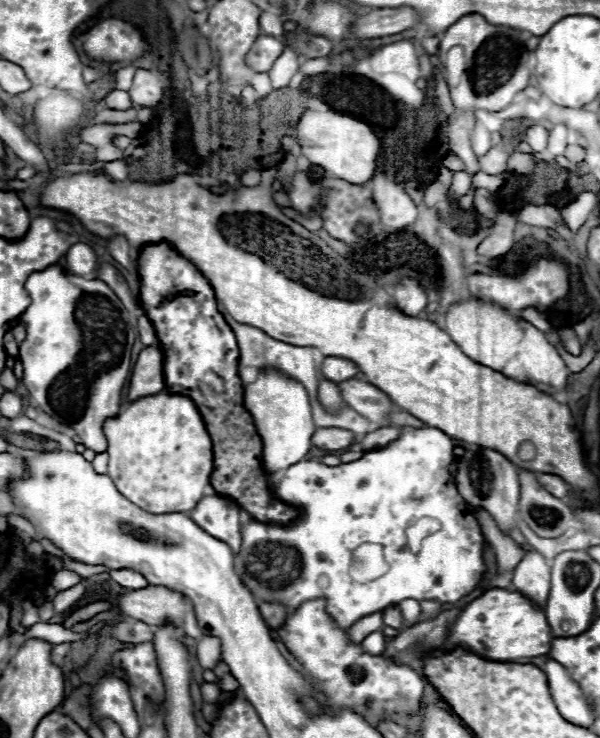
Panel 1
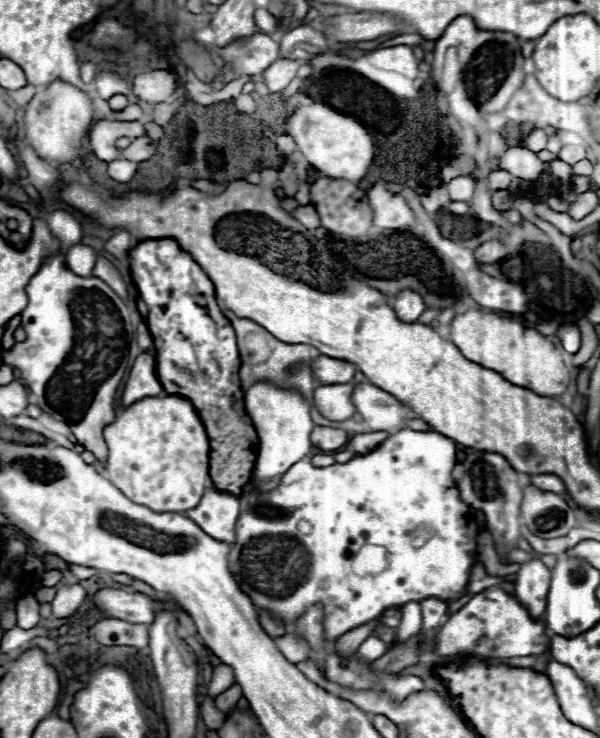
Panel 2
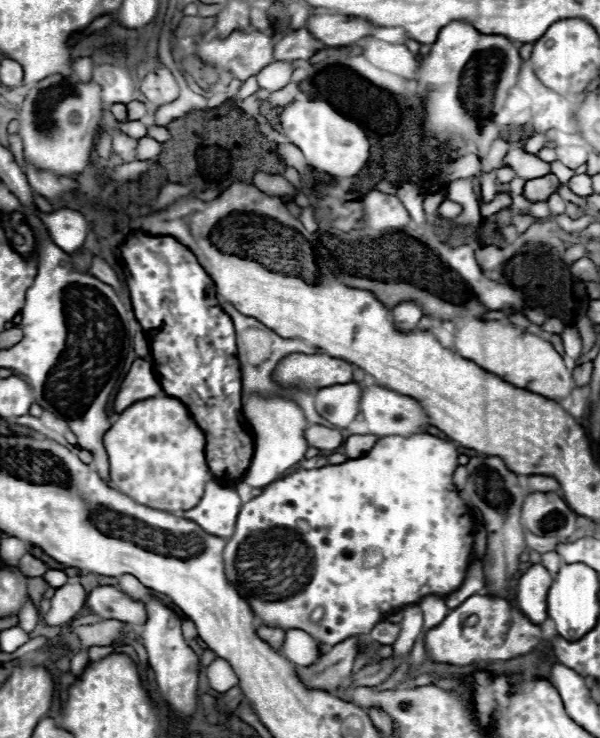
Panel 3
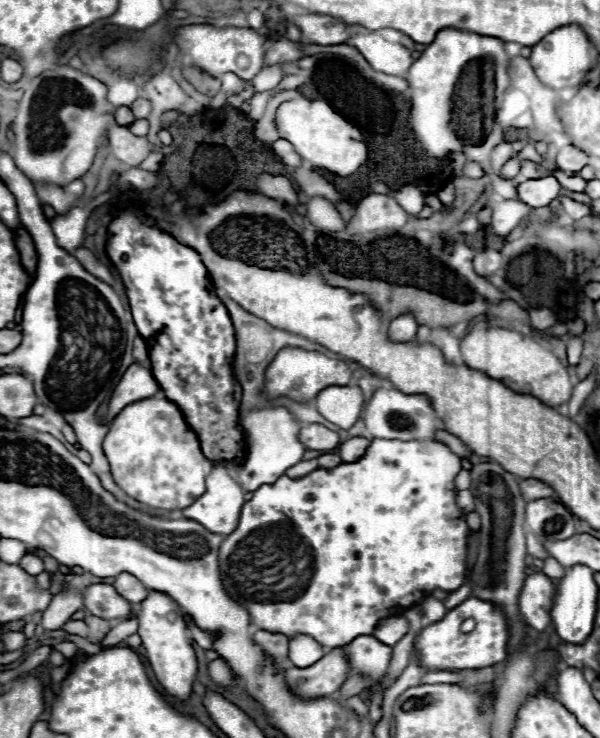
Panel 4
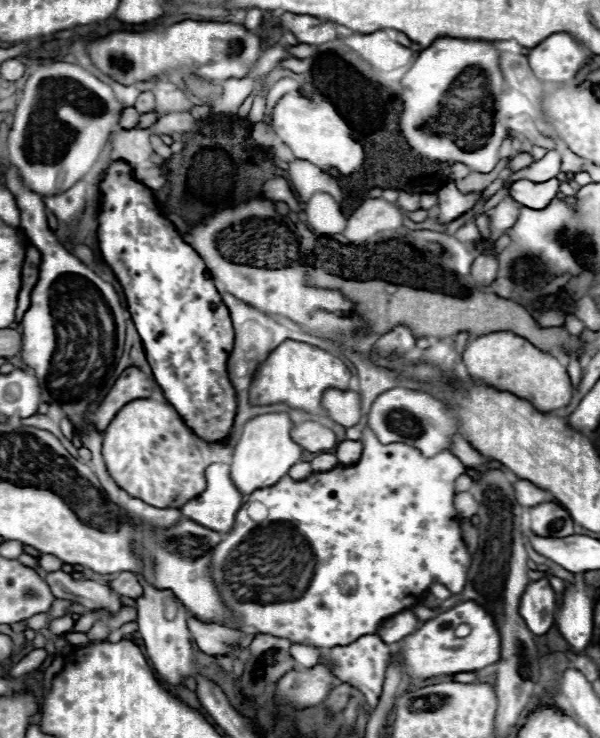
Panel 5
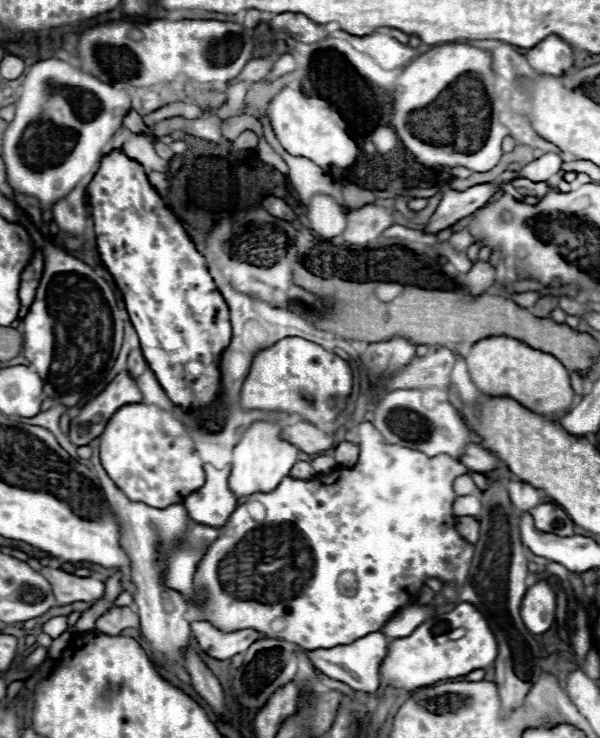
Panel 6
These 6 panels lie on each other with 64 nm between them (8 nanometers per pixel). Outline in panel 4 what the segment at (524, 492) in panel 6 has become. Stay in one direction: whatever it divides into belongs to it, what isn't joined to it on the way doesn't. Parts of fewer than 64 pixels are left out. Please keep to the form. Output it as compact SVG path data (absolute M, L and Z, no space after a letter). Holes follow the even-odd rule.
M536 478L524 480L524 482L520 484L520 488L522 488L522 494L524 494L526 502L528 502L528 500L536 500L536 498L554 496L554 488L548 486L546 482L542 482L542 480L536 480Z

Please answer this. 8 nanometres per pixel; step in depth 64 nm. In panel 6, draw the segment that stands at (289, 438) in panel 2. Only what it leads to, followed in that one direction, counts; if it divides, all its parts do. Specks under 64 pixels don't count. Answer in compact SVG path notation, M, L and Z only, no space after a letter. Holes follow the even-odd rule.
M254 422L234 448L232 472L230 472L230 490L238 496L250 496L256 492L274 490L284 476L290 474L290 468L298 462L298 448L282 438L282 426L278 422Z

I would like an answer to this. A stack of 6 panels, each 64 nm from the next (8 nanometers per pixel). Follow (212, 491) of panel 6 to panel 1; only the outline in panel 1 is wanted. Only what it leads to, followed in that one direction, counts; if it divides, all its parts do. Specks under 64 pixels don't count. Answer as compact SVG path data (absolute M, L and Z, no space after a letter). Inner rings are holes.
M208 496L198 502L198 506L190 512L192 520L210 536L226 542L234 554L240 552L242 534L238 526L238 504L234 500L226 500L220 496Z

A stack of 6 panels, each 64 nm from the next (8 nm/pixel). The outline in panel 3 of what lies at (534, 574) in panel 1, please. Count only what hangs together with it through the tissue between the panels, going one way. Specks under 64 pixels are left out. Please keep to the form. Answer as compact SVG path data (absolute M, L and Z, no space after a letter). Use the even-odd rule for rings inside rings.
M532 564L526 568L516 586L516 606L534 624L546 620L546 596L552 584L550 572L542 564Z

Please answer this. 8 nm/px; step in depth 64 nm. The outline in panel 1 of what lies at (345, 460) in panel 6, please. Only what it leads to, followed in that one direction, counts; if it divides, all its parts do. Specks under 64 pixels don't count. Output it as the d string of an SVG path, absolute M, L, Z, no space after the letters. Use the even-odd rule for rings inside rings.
M386 426L386 428L380 428L380 430L376 430L376 432L368 434L368 436L364 436L364 438L360 440L360 444L362 444L364 450L384 448L384 446L388 446L390 442L396 442L396 440L402 436L402 432L404 432L404 428Z

